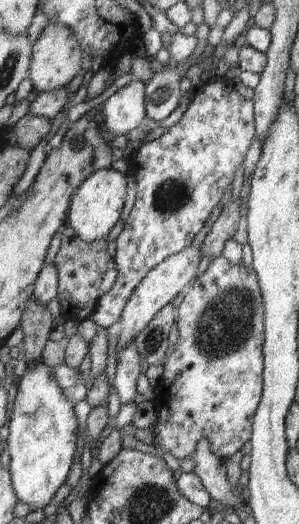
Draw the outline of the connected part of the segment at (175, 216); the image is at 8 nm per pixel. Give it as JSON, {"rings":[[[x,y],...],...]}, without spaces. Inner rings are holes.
{"rings":[[[213,78],[198,87],[191,100],[179,122],[166,129],[160,138],[142,144],[129,159],[131,172],[137,180],[136,200],[116,238],[116,254],[111,258],[111,265],[118,272],[117,278],[108,293],[98,298],[96,309],[91,314],[100,328],[117,331],[122,310],[134,288],[154,266],[191,245],[227,186],[233,182],[235,170],[243,162],[256,135],[253,101],[239,95],[231,81]]]}

